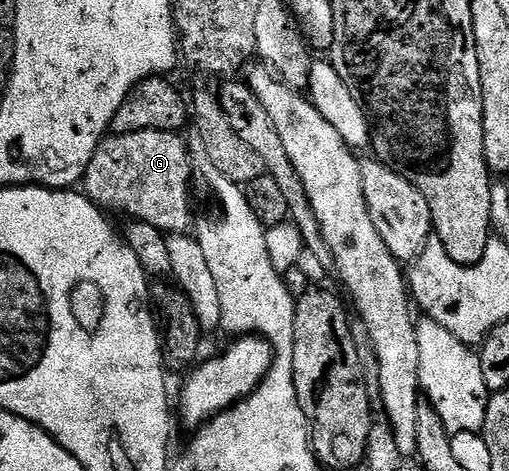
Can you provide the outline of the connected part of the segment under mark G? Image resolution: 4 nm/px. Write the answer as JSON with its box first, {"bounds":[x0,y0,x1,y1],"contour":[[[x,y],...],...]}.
{"bounds":[80,130,192,234],"contour":[[[140,130],[123,136],[110,134],[102,139],[80,184],[86,199],[107,213],[130,216],[126,218],[154,226],[163,234],[186,234],[192,228],[190,176],[192,165],[187,141],[179,133]]]}

